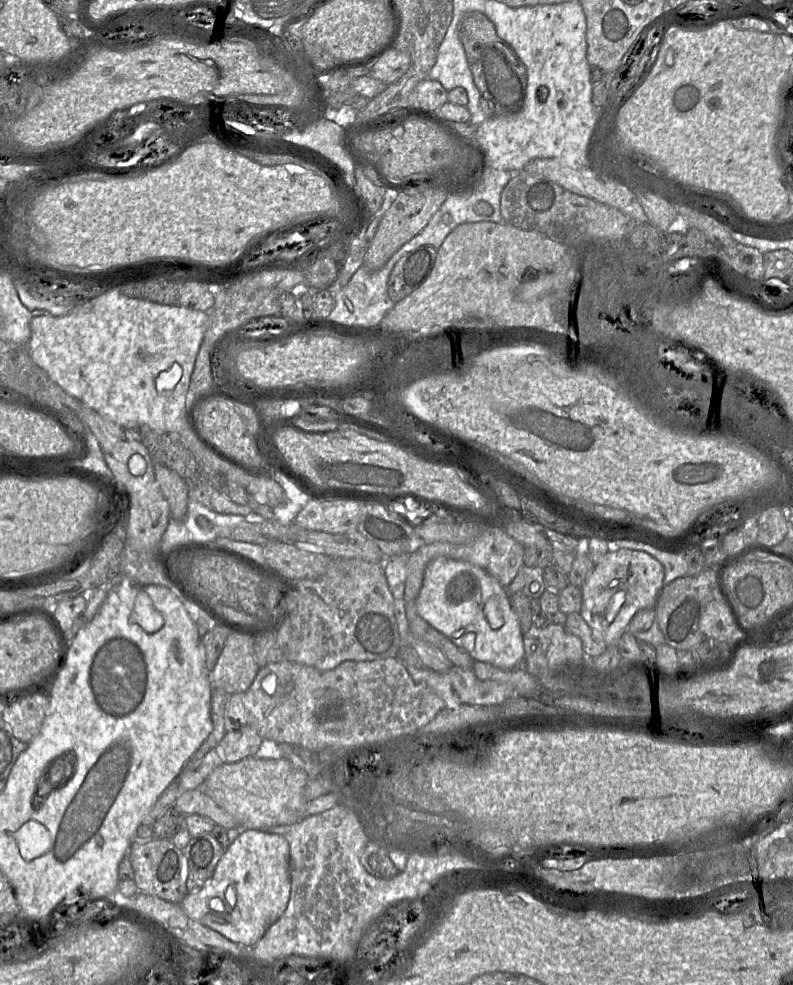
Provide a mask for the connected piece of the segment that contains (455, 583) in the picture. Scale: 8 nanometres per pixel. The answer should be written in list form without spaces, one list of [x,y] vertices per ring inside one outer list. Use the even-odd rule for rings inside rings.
[[[437,557],[426,567],[416,600],[419,615],[474,660],[502,670],[522,666],[523,634],[510,596],[494,577],[466,561]]]

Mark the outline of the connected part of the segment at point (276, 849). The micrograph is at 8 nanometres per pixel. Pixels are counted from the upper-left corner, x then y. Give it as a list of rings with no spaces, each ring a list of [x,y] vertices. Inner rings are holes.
[[[242,829],[236,840],[224,849],[210,879],[198,890],[188,893],[180,905],[191,919],[220,933],[230,941],[252,947],[270,924],[287,908],[291,891],[290,846],[280,834],[268,830]]]

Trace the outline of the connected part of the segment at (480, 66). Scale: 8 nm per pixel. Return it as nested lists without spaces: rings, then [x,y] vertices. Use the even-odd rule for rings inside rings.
[[[477,11],[465,13],[459,22],[458,35],[465,50],[474,83],[479,90],[480,107],[486,119],[512,116],[518,113],[523,108],[527,87],[527,71],[524,63],[513,49],[497,35],[494,24],[483,13]]]

